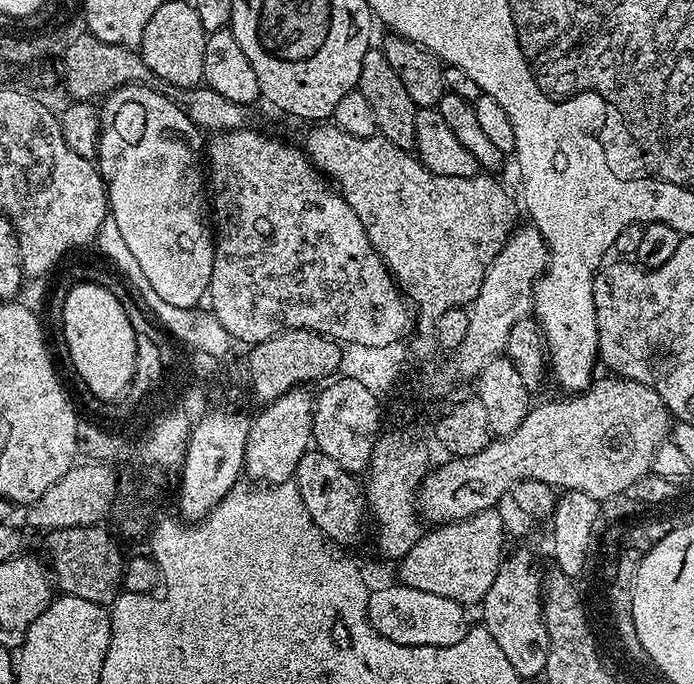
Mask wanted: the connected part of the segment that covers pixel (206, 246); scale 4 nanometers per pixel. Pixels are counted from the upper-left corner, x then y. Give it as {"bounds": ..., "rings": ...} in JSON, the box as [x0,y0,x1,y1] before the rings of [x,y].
{"bounds":[95,83,214,308],"rings":[[[147,83],[127,84],[103,97],[98,108],[100,141],[96,147],[95,163],[108,190],[110,218],[118,222],[118,231],[130,246],[138,266],[142,266],[142,274],[146,274],[150,286],[154,286],[157,294],[165,302],[170,302],[170,306],[195,308],[201,303],[200,299],[203,301],[208,295],[214,251],[214,236],[206,219],[202,132],[171,95],[163,96],[148,87]]]}

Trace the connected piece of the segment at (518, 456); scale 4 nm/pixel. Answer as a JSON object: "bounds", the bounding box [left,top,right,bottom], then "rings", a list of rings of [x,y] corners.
{"bounds":[419,378,670,526],"rings":[[[623,378],[608,379],[612,380],[597,379],[583,392],[564,398],[568,400],[537,403],[528,409],[518,430],[508,436],[493,438],[486,450],[473,456],[448,458],[441,468],[433,467],[420,484],[419,515],[427,523],[429,520],[429,525],[439,526],[493,511],[496,503],[503,496],[505,499],[519,480],[546,482],[554,489],[590,494],[590,498],[601,502],[612,496],[623,497],[634,482],[651,473],[654,454],[670,436],[670,413],[660,395],[650,386]]]}

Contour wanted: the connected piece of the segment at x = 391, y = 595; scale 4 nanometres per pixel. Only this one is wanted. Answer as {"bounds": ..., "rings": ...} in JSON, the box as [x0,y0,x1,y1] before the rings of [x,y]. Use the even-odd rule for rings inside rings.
{"bounds":[368,582,469,646],"rings":[[[393,582],[393,584],[388,584],[385,588],[375,588],[373,587],[368,594],[368,621],[370,626],[374,626],[374,630],[378,634],[382,634],[382,638],[386,638],[389,644],[401,644],[402,646],[454,646],[455,644],[465,643],[469,639],[468,636],[468,616],[466,613],[465,605],[454,602],[450,598],[438,598],[438,594],[426,594],[426,590],[414,590],[410,586],[399,582]]]}

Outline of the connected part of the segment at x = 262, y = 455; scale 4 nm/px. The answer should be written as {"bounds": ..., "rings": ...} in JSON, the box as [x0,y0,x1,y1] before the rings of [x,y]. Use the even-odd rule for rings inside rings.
{"bounds":[244,387,314,486],"rings":[[[303,387],[293,388],[291,392],[287,392],[271,402],[265,403],[264,408],[257,416],[254,416],[252,425],[250,426],[250,434],[246,438],[246,454],[244,455],[244,472],[249,481],[259,482],[264,486],[273,484],[287,484],[295,477],[296,467],[302,458],[302,454],[306,454],[310,450],[312,439],[312,406],[314,403],[313,393],[308,393]]]}

